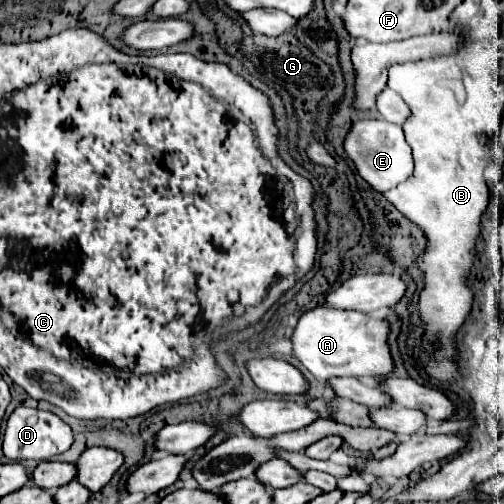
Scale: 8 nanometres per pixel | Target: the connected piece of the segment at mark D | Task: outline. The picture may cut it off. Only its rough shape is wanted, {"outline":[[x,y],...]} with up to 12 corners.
{"outline":[[17,407],[3,453],[49,461],[73,445],[61,417]]}

